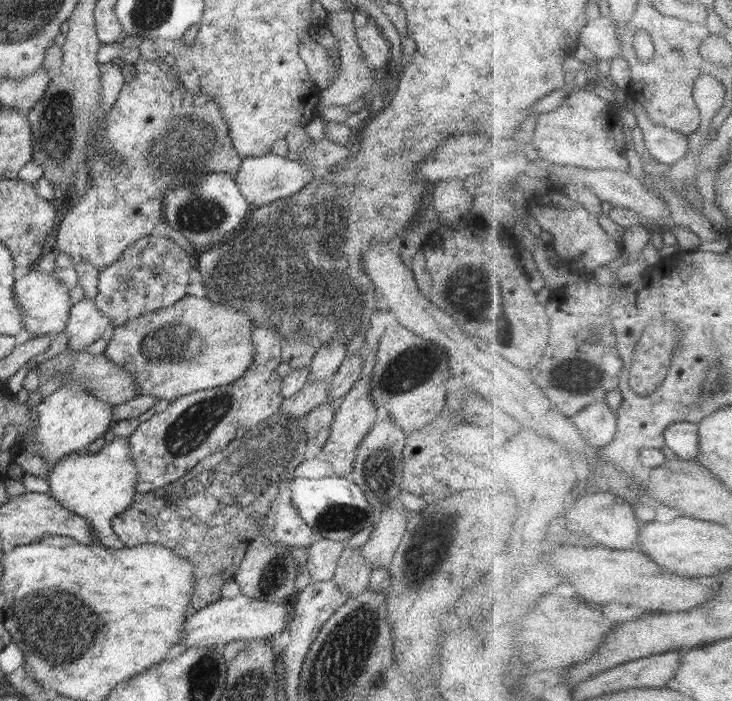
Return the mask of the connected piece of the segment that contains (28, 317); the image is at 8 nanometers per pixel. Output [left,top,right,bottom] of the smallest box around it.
[12,266,72,338]

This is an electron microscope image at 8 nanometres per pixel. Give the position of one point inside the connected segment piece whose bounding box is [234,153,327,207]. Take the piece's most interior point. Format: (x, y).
(262, 180)

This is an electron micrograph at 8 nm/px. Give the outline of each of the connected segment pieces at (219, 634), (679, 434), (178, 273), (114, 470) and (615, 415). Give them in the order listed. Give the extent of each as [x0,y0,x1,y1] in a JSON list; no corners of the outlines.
[[180,595,292,649],[666,422,701,460],[94,236,193,324],[47,437,138,522],[572,399,619,448]]

